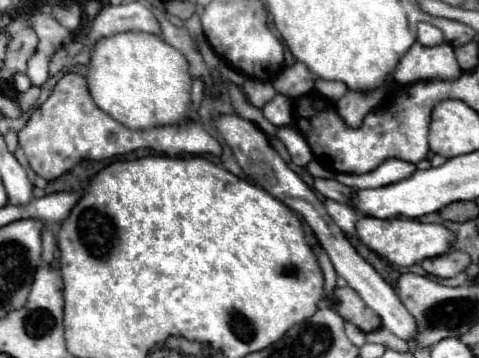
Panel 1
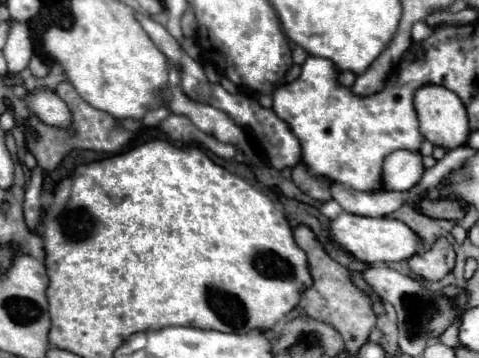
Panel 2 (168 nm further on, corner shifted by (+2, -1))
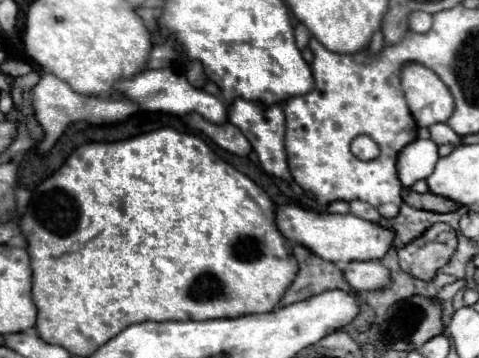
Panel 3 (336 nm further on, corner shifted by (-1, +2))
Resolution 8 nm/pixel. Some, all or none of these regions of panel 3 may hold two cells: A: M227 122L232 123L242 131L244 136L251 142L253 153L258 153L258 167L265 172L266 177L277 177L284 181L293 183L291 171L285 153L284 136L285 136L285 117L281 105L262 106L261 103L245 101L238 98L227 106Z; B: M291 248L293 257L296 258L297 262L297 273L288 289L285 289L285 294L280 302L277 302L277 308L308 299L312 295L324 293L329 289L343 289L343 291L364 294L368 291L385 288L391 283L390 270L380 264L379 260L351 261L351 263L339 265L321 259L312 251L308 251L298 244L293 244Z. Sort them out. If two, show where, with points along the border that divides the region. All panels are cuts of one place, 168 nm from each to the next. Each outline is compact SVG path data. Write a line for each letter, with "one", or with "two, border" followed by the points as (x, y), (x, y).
A: one
B: two, border (340, 265), (344, 280), (353, 290)

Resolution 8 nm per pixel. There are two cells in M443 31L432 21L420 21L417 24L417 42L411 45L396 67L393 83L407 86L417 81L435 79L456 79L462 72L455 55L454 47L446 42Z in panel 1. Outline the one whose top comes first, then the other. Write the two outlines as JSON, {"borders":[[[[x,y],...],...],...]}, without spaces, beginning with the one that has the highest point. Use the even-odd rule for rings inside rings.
{"borders":[[[[420,21],[417,24],[417,42],[425,46],[434,47],[446,42],[443,31],[432,21]]],[[[416,42],[399,60],[393,83],[407,86],[417,81],[456,79],[461,72],[451,44],[429,47]]]]}

